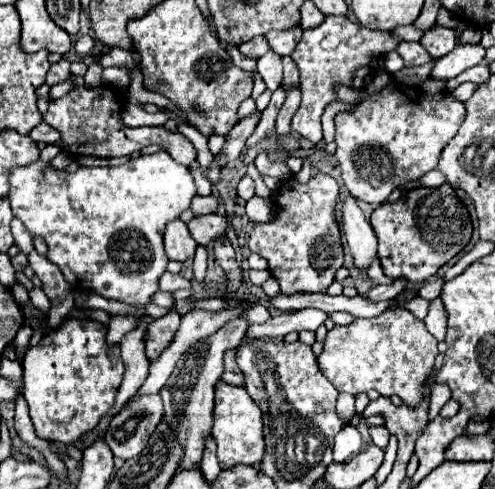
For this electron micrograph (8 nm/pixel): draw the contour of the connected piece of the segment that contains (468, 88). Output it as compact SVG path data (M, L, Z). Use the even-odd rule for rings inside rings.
M462 83L462 85L458 85L454 91L450 91L450 95L452 95L454 99L466 101L466 99L470 99L470 97L472 97L474 89L476 89L476 83Z

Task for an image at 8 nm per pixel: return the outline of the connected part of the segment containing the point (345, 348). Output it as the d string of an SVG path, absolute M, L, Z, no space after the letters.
M394 307L374 319L354 319L346 327L330 329L318 365L342 393L358 395L364 387L372 387L384 397L398 395L404 405L418 407L436 355L438 341L428 333L424 321L416 319L408 309Z

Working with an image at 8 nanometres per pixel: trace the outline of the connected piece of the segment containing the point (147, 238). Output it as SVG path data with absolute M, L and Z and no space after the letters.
M166 151L140 155L118 167L78 167L74 173L54 169L38 159L28 167L14 167L8 175L8 200L14 213L32 237L42 237L48 245L48 259L60 267L66 281L92 289L106 299L144 305L158 291L158 279L166 271L168 257L162 247L164 227L190 207L196 195L190 167L176 163Z

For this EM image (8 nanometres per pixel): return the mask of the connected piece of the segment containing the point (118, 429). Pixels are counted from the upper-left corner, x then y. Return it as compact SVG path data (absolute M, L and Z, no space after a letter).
M146 395L128 403L128 407L110 421L104 435L114 457L134 459L140 455L162 415L164 409L160 395Z

